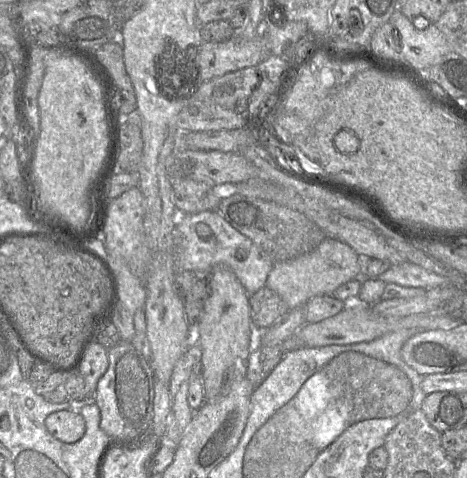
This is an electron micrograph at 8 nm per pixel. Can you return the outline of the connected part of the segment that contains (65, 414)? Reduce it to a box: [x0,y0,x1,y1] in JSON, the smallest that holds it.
[45,410,86,444]

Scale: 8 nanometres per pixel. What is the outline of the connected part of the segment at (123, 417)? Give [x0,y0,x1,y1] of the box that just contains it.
[95,340,154,446]

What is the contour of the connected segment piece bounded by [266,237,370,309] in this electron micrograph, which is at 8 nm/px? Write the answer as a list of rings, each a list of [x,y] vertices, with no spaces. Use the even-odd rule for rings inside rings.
[[[327,237],[312,251],[274,264],[266,286],[275,291],[289,309],[302,307],[317,295],[331,295],[342,284],[361,278],[361,262],[367,258],[370,257],[357,254],[348,244]]]

